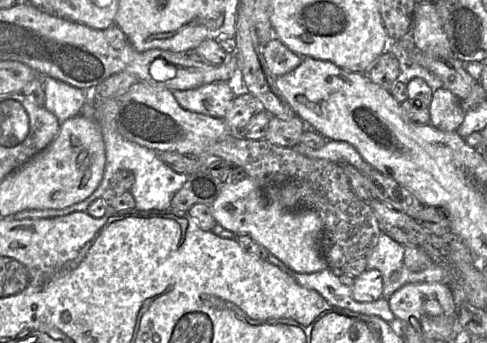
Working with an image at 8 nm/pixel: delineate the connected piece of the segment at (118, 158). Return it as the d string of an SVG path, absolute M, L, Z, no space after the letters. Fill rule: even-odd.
M101 121L100 128L106 154L104 175L97 189L87 199L62 209L28 209L4 218L13 218L16 220L55 218L74 212L86 211L95 200L102 197L106 189L110 187L111 178L119 170L129 170L134 174L135 181L129 190L135 199L134 209L140 211L170 210L170 203L174 194L183 187L188 179L188 175L172 170L158 157L156 151L124 139L111 126L105 125L104 121Z

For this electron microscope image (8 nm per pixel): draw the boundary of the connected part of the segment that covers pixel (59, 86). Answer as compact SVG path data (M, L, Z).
M41 76L45 92L44 107L54 114L59 123L80 115L87 92L51 77Z

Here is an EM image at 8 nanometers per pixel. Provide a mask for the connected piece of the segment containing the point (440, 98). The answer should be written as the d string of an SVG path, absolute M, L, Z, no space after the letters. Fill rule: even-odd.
M446 88L433 92L429 112L430 124L443 131L456 131L463 123L466 113L460 99Z

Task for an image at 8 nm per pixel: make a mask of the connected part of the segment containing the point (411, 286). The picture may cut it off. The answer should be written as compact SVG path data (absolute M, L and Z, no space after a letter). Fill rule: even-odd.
M444 282L408 283L395 291L388 299L388 303L395 318L404 321L410 317L419 320L422 316L437 317L456 314L452 289Z

